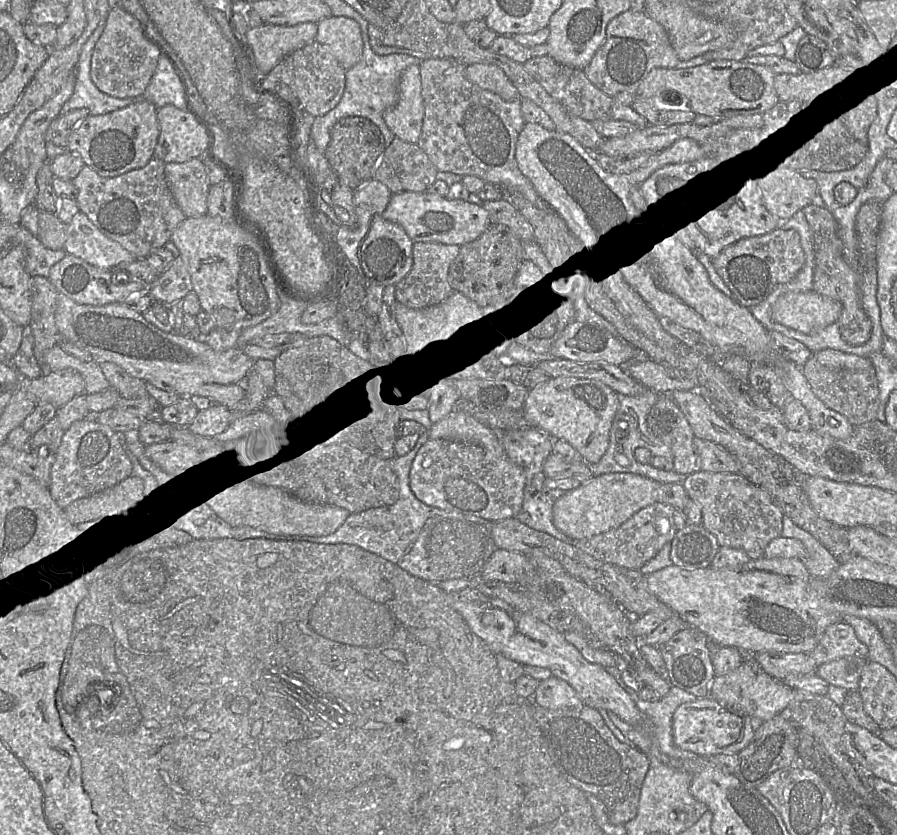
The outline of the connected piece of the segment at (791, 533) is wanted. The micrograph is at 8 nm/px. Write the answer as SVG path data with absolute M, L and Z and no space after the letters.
M787 515L783 516L781 536L795 538L803 543L806 555L801 560L811 577L827 577L840 565L825 546L812 534L797 526Z

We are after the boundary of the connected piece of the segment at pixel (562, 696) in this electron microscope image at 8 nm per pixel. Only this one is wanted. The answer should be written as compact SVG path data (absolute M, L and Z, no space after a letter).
M555 676L539 681L531 699L536 705L552 710L577 708L584 705L572 686Z

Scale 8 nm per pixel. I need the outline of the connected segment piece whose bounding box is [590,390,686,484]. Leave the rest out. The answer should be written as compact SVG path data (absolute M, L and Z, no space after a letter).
M645 390L636 396L620 396L619 407L614 417L609 446L599 462L590 465L593 476L605 473L634 473L651 478L661 484L681 483L686 475L677 473L674 470L662 470L655 468L650 463L640 463L634 458L634 451L638 447L647 448L652 456L662 456L673 459L671 449L659 439L648 426L648 413L658 399L659 393L653 390Z

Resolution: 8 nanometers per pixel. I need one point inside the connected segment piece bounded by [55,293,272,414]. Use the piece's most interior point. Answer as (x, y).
(114, 333)

